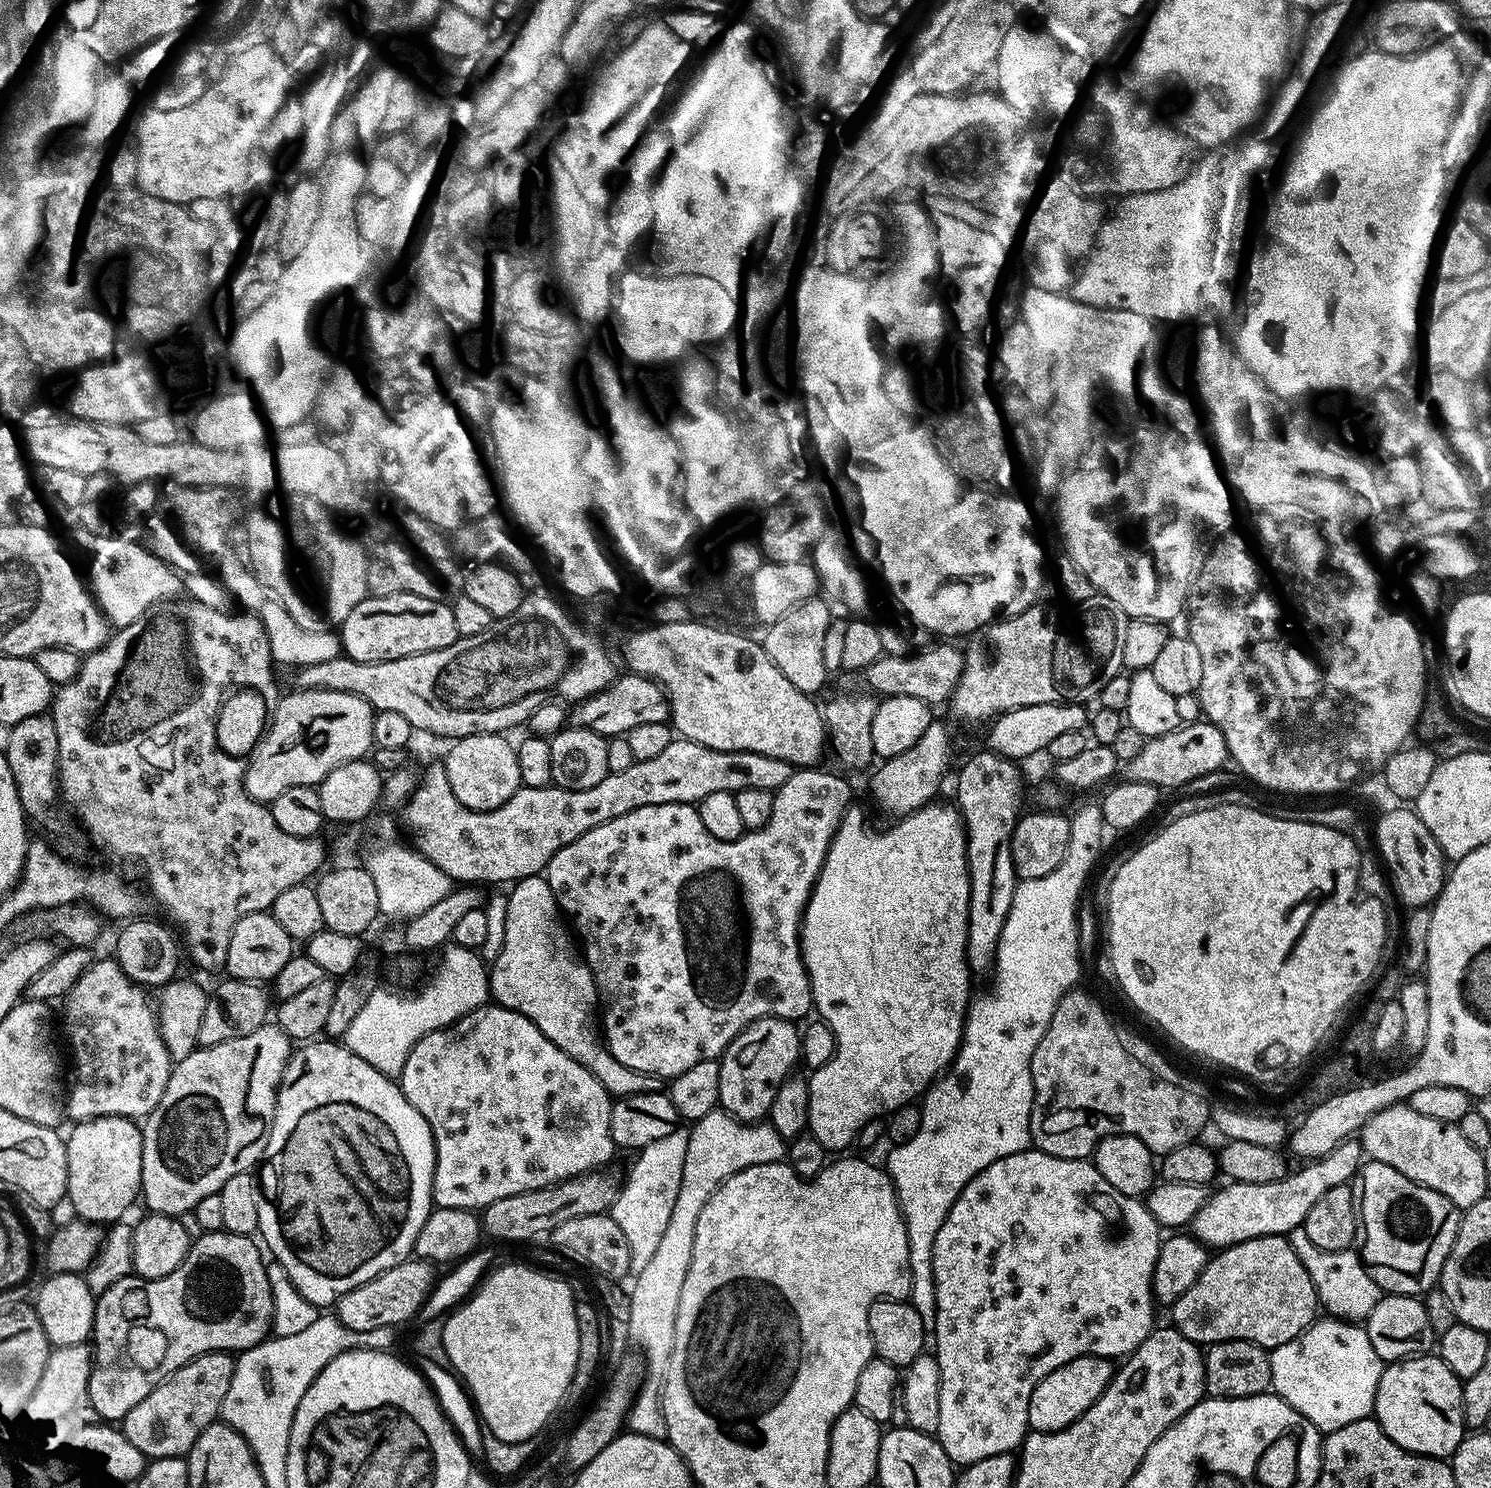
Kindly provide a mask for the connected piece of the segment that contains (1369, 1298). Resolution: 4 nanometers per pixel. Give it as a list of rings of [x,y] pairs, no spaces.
[[[1304,1227],[1294,1229],[1288,1233],[1288,1241],[1294,1246],[1294,1254],[1302,1258],[1302,1266],[1306,1266],[1306,1274],[1310,1274],[1310,1282],[1314,1282],[1316,1298],[1321,1309],[1324,1308],[1329,1317],[1349,1322],[1367,1321],[1370,1310],[1378,1306],[1382,1295],[1378,1282],[1370,1278],[1366,1266],[1360,1261],[1359,1251],[1322,1250],[1310,1242],[1310,1234],[1306,1234]]]

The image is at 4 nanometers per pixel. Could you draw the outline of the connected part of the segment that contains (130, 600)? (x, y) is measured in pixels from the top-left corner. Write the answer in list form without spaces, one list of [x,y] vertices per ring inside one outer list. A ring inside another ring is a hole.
[[[80,530],[75,533],[76,536],[76,544],[78,547],[81,548],[82,551],[84,551],[84,568],[86,571],[88,571],[88,578],[86,574],[86,588],[88,592],[90,593],[97,609],[113,625],[115,625],[116,628],[124,628],[127,626],[130,622],[134,622],[136,619],[138,619],[140,616],[144,615],[145,612],[148,611],[149,608],[152,607],[153,604],[161,603],[165,600],[175,600],[177,597],[181,595],[182,592],[182,576],[181,573],[177,572],[175,568],[168,567],[167,564],[164,563],[163,560],[160,560],[153,554],[150,549],[147,548],[143,543],[135,544],[132,540],[127,540],[124,536],[103,536],[100,532],[88,532],[92,530]]]

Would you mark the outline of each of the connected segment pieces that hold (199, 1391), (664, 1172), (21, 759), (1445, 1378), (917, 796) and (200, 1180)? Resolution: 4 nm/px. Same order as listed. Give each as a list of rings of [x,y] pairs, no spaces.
[[[207,1352],[182,1366],[122,1418],[122,1431],[145,1458],[187,1457],[194,1442],[221,1415],[226,1390],[236,1373],[236,1361],[226,1352]]]
[[[673,1134],[666,1138],[658,1138],[658,1142],[650,1142],[650,1146],[639,1149],[635,1153],[636,1161],[628,1172],[628,1180],[623,1181],[620,1189],[620,1197],[613,1202],[610,1215],[614,1222],[618,1222],[622,1235],[626,1237],[626,1243],[630,1245],[630,1273],[641,1272],[654,1255],[654,1249],[670,1222],[670,1214],[674,1214],[674,1202],[678,1200],[678,1189],[682,1186],[682,1165],[686,1162],[686,1146],[688,1145],[687,1135]]]
[[[51,715],[30,716],[11,725],[10,738],[7,739],[2,754],[10,766],[24,815],[34,825],[35,831],[37,828],[38,831],[45,832],[40,834],[52,845],[53,852],[63,856],[65,860],[85,861],[83,859],[88,854],[88,848],[90,849],[88,834],[58,799],[58,738]]]
[[[1436,1354],[1389,1363],[1378,1382],[1374,1418],[1398,1447],[1418,1456],[1451,1457],[1466,1435],[1464,1385]]]
[[[939,722],[926,726],[918,742],[910,746],[910,750],[902,750],[902,754],[881,759],[875,765],[876,773],[868,780],[868,792],[876,803],[876,808],[888,818],[903,818],[916,812],[925,804],[937,799],[936,791],[948,772],[948,763],[952,760],[952,736],[948,728]]]
[[[269,1022],[254,1030],[254,1034],[246,1034],[246,1038],[230,1038],[230,1042],[218,1042],[218,1046],[209,1048],[197,1047],[186,1058],[175,1061],[170,1082],[166,1084],[166,1094],[162,1094],[162,1102],[158,1102],[142,1128],[142,1200],[148,1203],[149,1213],[183,1217],[183,1212],[191,1213],[202,1198],[217,1195],[220,1187],[230,1182],[234,1174],[253,1171],[263,1161],[264,1151],[272,1137],[280,1080],[293,1052],[294,1044],[288,1033]]]

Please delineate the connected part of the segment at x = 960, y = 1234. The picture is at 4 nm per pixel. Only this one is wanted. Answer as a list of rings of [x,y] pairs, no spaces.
[[[1039,1150],[1019,1152],[1018,1154],[1010,1154],[1006,1158],[998,1158],[998,1162],[986,1166],[986,1170],[979,1172],[964,1187],[962,1194],[958,1194],[958,1198],[954,1202],[950,1214],[946,1214],[946,1222],[942,1222],[942,1230],[938,1230],[938,1234],[934,1238],[934,1254],[932,1255],[932,1273],[934,1274],[934,1290],[936,1291],[936,1327],[934,1329],[936,1349],[934,1349],[934,1355],[938,1362],[938,1370],[940,1371],[938,1426],[934,1435],[939,1440],[942,1450],[946,1450],[946,1454],[952,1459],[953,1465],[967,1466],[978,1462],[982,1458],[990,1458],[994,1454],[1002,1454],[1003,1452],[1012,1452],[1013,1450],[1019,1449],[1020,1445],[1024,1443],[1025,1436],[1030,1431],[1028,1427],[1030,1394],[1034,1394],[1038,1382],[1042,1382],[1042,1378],[1046,1378],[1054,1370],[1058,1370],[1062,1366],[1074,1362],[1074,1358],[1082,1358],[1083,1356],[1106,1356],[1109,1358],[1117,1358],[1116,1356],[1120,1356],[1119,1358],[1127,1358],[1132,1355],[1134,1350],[1138,1350],[1138,1346],[1142,1346],[1142,1342],[1146,1342],[1146,1338],[1158,1324],[1158,1320],[1156,1320],[1156,1308],[1158,1309],[1158,1304],[1152,1294],[1152,1275],[1160,1257],[1161,1243],[1162,1229],[1160,1223],[1154,1218],[1154,1214],[1150,1214],[1147,1203],[1143,1199],[1135,1196],[1127,1196],[1118,1190],[1114,1190],[1114,1186],[1110,1186],[1110,1182],[1106,1182],[1106,1178],[1102,1178],[1102,1174],[1098,1174],[1096,1165],[1092,1163],[1091,1159],[1071,1160],[1070,1158],[1058,1158],[1057,1156],[1051,1156]]]

